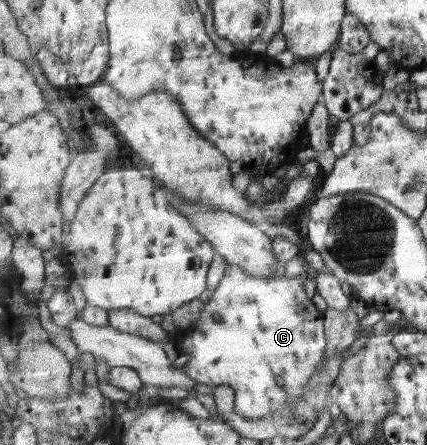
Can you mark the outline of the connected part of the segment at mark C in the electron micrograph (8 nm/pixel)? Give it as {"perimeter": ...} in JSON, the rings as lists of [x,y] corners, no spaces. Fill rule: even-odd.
{"perimeter":[[[230,264],[199,318],[188,330],[179,334],[179,351],[187,352],[190,357],[185,371],[200,384],[232,386],[236,390],[236,413],[240,417],[256,421],[270,412],[284,408],[288,400],[300,399],[312,376],[325,362],[328,345],[325,315],[310,301],[305,280],[305,275],[293,278],[255,277],[240,265]],[[215,316],[221,320],[217,322]]]}

